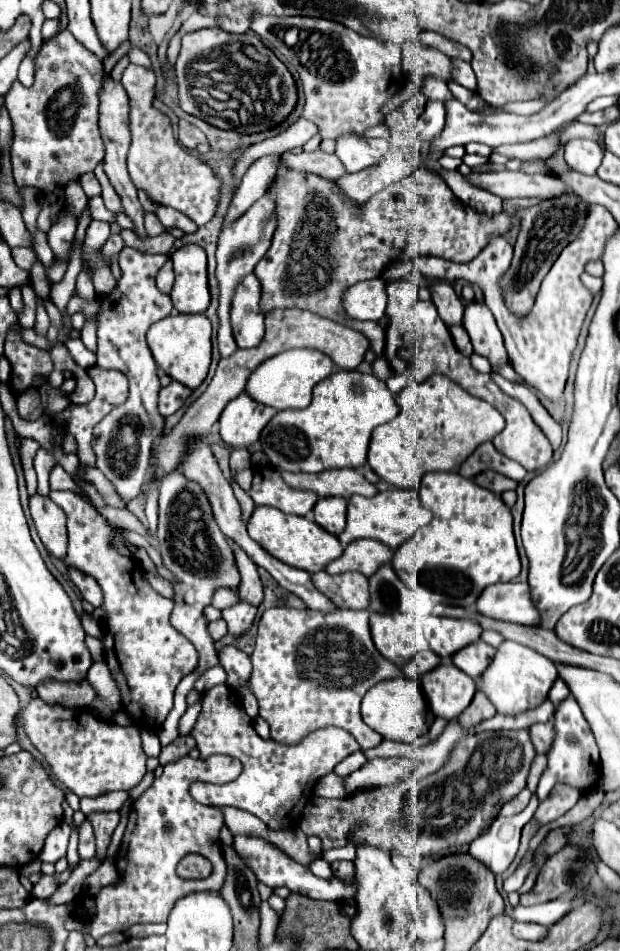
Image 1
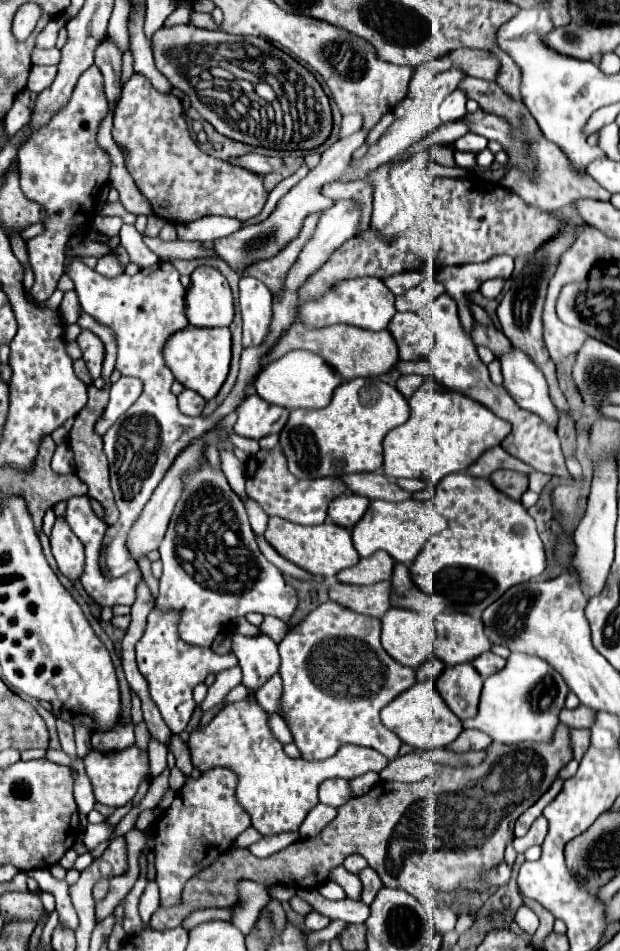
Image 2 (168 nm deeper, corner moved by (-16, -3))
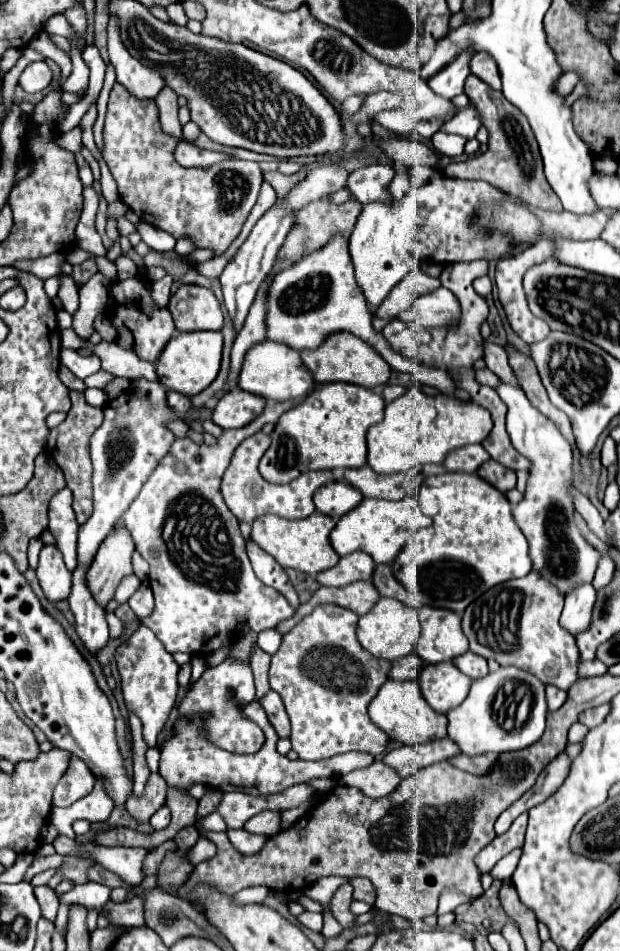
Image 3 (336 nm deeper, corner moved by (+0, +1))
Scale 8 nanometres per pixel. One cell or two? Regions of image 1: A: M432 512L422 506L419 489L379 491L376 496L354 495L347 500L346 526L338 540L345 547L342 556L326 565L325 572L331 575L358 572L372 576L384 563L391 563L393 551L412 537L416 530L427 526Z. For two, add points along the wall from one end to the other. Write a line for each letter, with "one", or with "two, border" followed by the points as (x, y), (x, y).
A: two, border (345, 547), (355, 539), (371, 538), (381, 541), (393, 550)

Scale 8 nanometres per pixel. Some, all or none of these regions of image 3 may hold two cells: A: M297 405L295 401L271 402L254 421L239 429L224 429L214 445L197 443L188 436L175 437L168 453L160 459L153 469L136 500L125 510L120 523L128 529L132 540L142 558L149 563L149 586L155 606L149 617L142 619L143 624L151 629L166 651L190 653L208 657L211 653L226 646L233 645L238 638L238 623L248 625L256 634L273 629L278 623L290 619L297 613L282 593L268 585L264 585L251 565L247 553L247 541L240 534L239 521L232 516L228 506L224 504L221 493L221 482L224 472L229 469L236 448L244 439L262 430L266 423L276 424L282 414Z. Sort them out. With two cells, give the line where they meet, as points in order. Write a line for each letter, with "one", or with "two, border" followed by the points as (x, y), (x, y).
A: one

